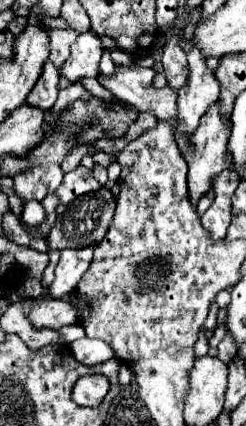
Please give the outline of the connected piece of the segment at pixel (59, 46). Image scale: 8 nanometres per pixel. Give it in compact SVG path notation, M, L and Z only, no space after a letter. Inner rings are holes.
M51 29L49 31L49 37L51 37L51 55L49 55L49 61L55 63L57 69L67 61L69 53L71 53L69 49L75 43L77 35L79 33L73 31L73 29Z

